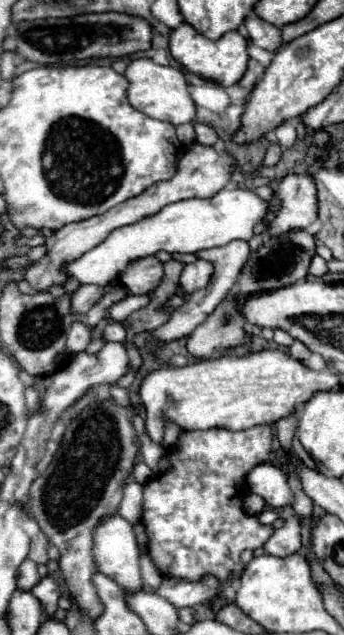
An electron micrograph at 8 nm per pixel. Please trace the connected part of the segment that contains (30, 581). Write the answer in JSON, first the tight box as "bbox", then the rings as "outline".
{"bbox":[17,558,39,590],"outline":[[[29,558],[19,566],[19,576],[17,576],[17,586],[21,590],[31,590],[35,584],[39,582],[39,574],[37,574],[37,564],[31,562]]]}

